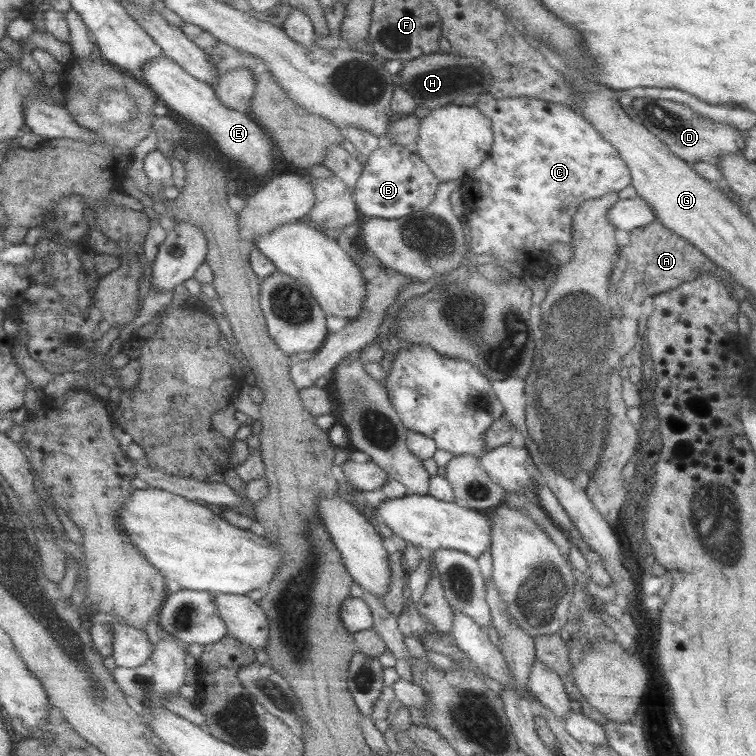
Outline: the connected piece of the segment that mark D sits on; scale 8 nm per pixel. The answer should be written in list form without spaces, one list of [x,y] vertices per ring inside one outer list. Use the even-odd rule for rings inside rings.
[[[643,96],[643,98],[633,98],[631,101],[631,108],[636,112],[636,118],[643,123],[644,127],[653,135],[655,135],[661,142],[667,145],[667,148],[675,155],[684,160],[689,166],[692,162],[702,161],[703,156],[714,156],[725,153],[741,153],[744,147],[743,139],[740,131],[736,128],[731,128],[726,124],[720,122],[711,122],[706,118],[697,116],[688,106],[673,102],[672,100],[661,100]]]

